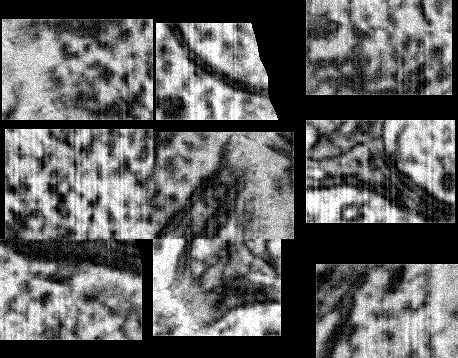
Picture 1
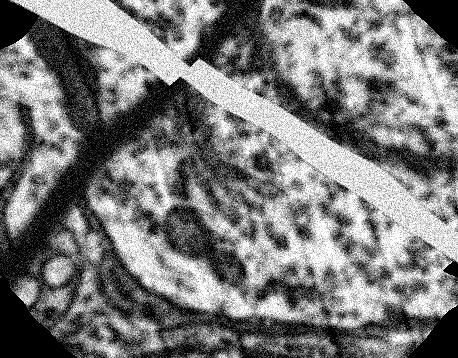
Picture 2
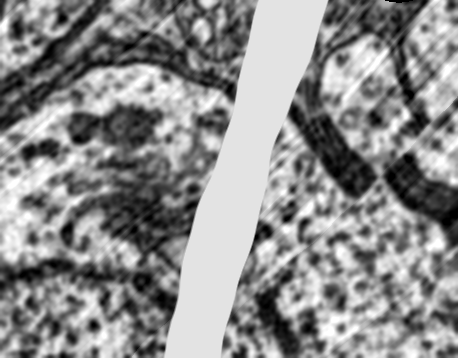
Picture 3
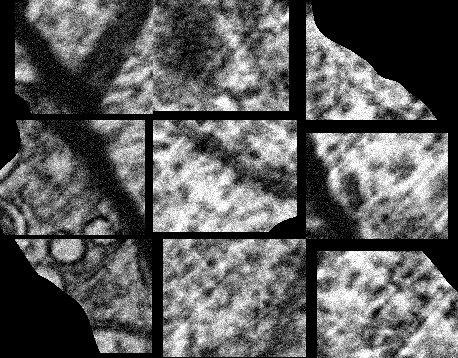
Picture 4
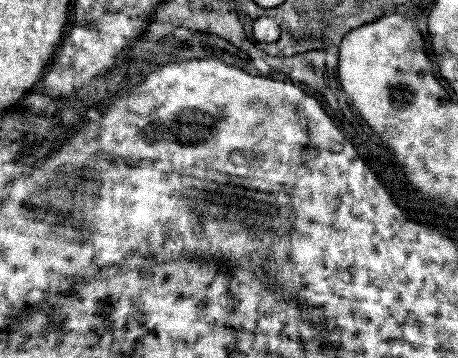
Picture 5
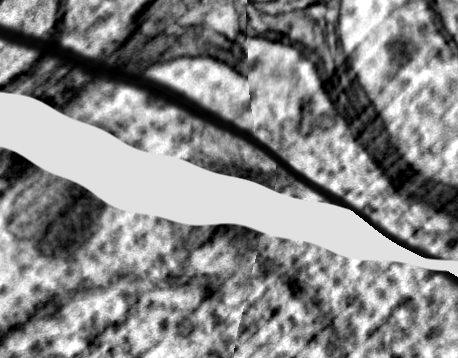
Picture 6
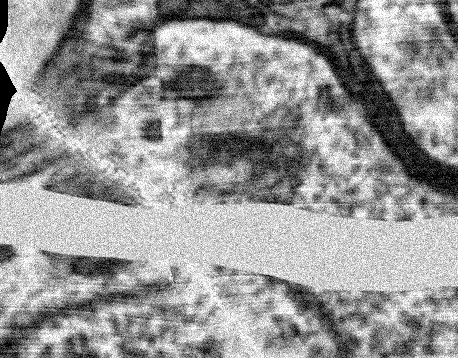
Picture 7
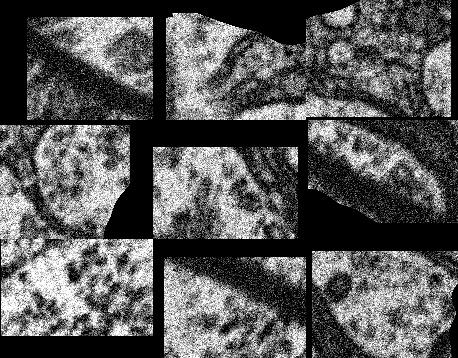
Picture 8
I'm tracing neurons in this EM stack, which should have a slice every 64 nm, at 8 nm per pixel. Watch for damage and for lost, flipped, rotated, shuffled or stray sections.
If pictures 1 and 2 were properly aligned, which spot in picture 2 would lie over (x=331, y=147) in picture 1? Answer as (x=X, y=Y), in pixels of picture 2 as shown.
(x=59, y=239)

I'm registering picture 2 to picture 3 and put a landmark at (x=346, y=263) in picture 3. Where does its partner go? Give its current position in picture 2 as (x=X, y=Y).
(x=191, y=29)

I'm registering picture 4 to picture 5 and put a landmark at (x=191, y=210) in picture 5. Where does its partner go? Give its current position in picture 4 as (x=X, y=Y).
(x=212, y=82)

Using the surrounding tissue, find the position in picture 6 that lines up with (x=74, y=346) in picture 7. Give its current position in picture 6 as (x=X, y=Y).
(x=41, y=352)

